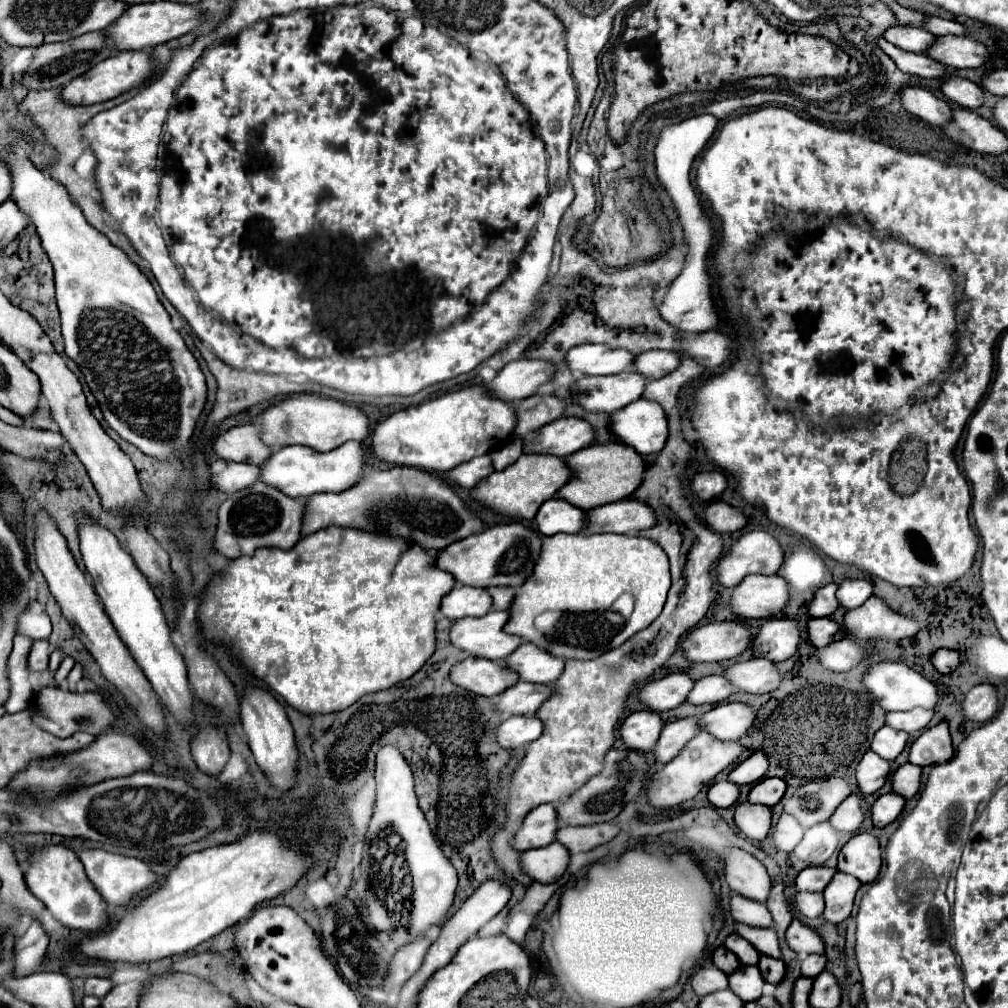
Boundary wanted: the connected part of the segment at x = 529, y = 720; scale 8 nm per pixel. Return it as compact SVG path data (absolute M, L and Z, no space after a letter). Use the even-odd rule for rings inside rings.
M508 717L496 727L496 741L504 749L516 749L532 743L542 733L542 723L536 717Z

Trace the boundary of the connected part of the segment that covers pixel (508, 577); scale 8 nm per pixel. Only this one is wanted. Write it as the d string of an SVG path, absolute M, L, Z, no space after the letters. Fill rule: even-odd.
M522 523L494 525L442 549L434 565L442 571L448 571L460 585L482 587L482 589L494 585L516 587L522 585L522 581L526 581L526 577L530 575L534 561L540 555L540 547L542 547L540 533L524 527Z

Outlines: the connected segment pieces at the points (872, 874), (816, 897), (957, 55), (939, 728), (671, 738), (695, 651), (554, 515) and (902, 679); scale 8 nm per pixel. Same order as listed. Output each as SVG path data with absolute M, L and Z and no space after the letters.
M870 833L854 835L840 851L838 871L854 875L860 883L872 883L882 867L880 843Z
M798 893L794 901L796 901L798 911L800 911L804 917L808 917L808 919L820 917L822 911L824 911L822 893Z
M942 35L926 49L926 55L952 69L980 67L988 61L988 51L982 43L966 35Z
M940 723L936 727L926 729L910 747L910 763L926 767L936 763L946 763L954 755L948 725Z
M684 717L674 723L664 725L662 735L654 747L656 763L664 765L666 761L672 761L682 751L682 745L686 745L686 741L690 741L690 737L694 737L694 733L698 733L696 717Z
M738 621L700 625L682 639L682 651L688 663L732 659L750 645L752 633Z
M548 499L536 513L536 525L542 535L578 533L584 525L584 511L562 499Z
M882 661L882 663L874 663L872 667L868 667L866 673L862 675L862 685L878 701L878 705L884 711L908 711L914 707L934 709L938 701L938 691L934 683L924 679L920 673L916 673L908 665L896 663L896 661Z

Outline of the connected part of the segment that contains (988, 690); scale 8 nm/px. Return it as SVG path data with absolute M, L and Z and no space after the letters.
M988 683L972 687L962 701L962 711L966 719L976 723L986 723L998 711L996 689Z

